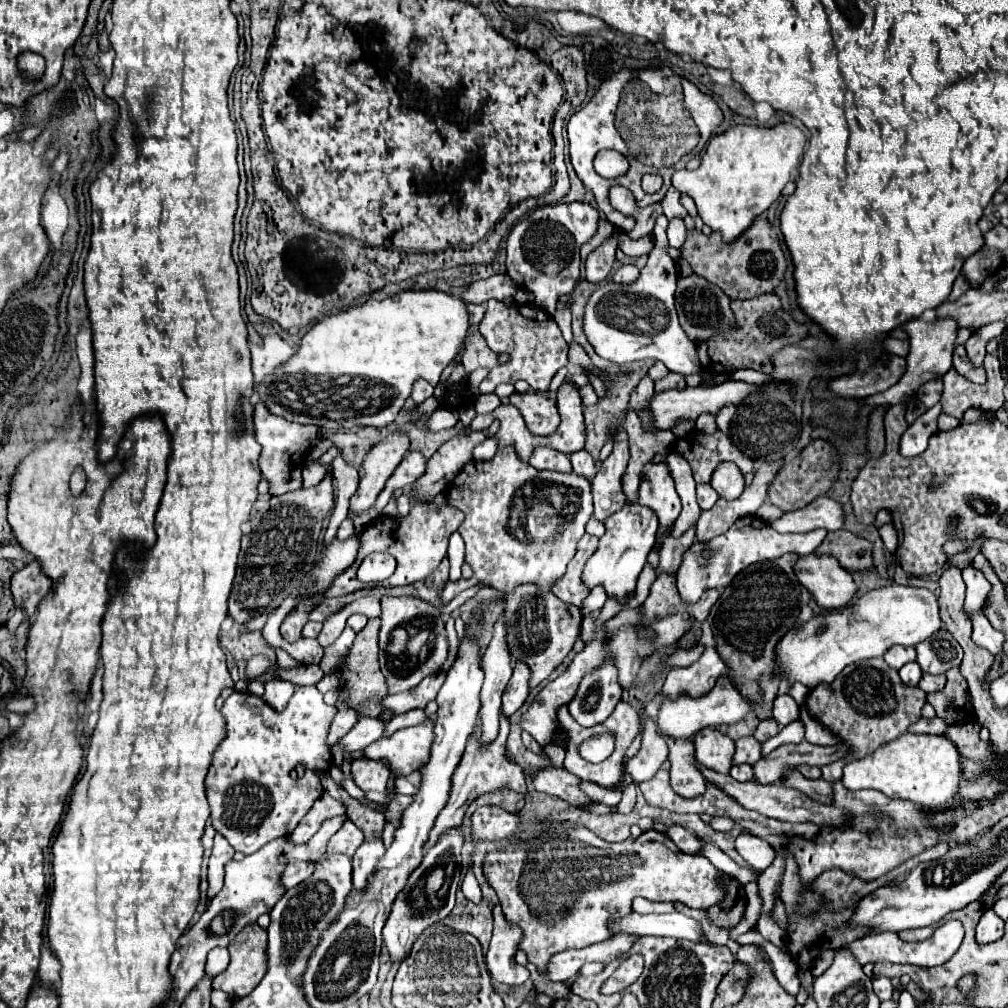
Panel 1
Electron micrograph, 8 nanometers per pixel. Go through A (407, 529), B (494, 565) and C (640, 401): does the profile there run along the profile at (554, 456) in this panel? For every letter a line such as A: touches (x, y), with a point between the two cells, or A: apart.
A: apart
B: touches (547, 469)
C: apart

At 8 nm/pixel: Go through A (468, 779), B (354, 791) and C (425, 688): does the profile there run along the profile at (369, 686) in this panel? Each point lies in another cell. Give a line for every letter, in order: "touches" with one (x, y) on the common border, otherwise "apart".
A: apart
B: apart
C: touches (382, 701)

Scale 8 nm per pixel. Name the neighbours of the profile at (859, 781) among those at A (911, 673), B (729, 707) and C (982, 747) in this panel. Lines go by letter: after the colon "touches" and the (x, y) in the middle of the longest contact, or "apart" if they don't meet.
A: apart
B: apart
C: touches (957, 752)

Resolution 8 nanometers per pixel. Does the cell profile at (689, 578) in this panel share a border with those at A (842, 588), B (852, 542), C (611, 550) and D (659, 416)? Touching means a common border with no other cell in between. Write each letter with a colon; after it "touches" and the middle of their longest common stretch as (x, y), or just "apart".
A: touches (807, 554)
B: touches (821, 541)
C: apart
D: apart

